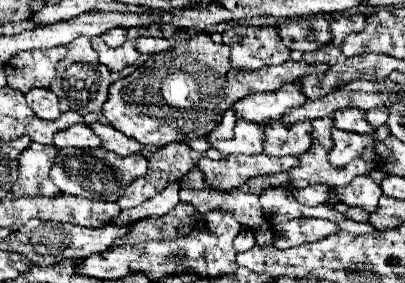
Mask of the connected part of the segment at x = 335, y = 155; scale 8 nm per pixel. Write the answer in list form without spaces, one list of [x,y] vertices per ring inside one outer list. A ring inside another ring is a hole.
[[[383,125],[375,128],[371,134],[355,134],[333,128],[333,148],[329,152],[329,162],[333,168],[345,168],[355,158],[363,160],[375,160],[375,142],[385,140],[389,136],[389,127]]]

